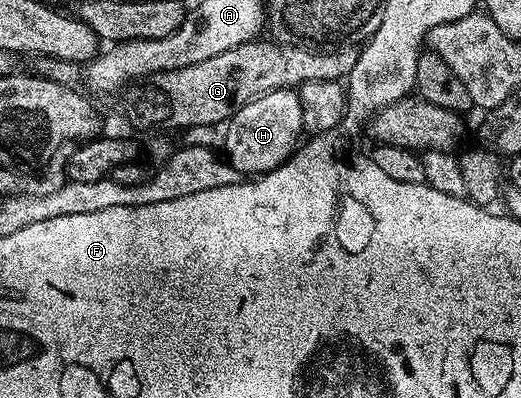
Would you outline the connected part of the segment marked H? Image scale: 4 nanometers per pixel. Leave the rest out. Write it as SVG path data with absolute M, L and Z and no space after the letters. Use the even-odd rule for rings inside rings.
M280 88L247 102L247 106L243 106L227 121L225 130L224 155L228 164L241 172L242 177L260 178L266 172L274 172L276 168L280 168L297 151L303 136L303 106L299 106L299 98L294 89Z

